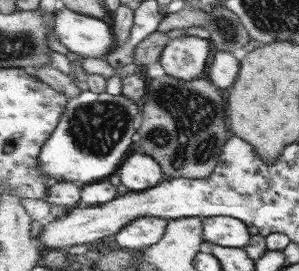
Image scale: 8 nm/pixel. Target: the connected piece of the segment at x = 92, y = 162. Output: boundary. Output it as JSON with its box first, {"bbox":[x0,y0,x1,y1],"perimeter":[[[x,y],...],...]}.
{"bbox":[38,91,144,185],"perimeter":[[[81,91],[75,98],[69,98],[66,109],[59,119],[58,127],[43,145],[38,160],[38,169],[42,174],[56,178],[58,181],[77,182],[90,185],[105,180],[111,174],[117,173],[124,160],[137,150],[137,143],[133,142],[133,134],[139,133],[143,122],[144,106],[139,106],[135,100],[131,100],[124,94],[111,95]]]}

